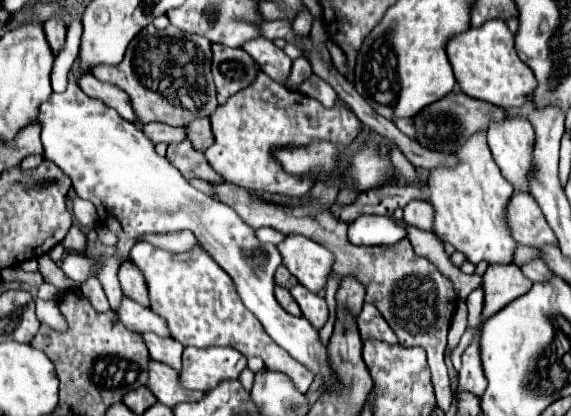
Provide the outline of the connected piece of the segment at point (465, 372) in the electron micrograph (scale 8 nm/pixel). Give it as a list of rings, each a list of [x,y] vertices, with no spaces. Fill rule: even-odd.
[[[480,329],[474,335],[472,343],[468,345],[468,349],[462,355],[462,369],[458,373],[458,383],[462,391],[472,391],[474,395],[482,395],[488,381],[484,377],[484,369],[482,369],[482,361],[480,361]]]

